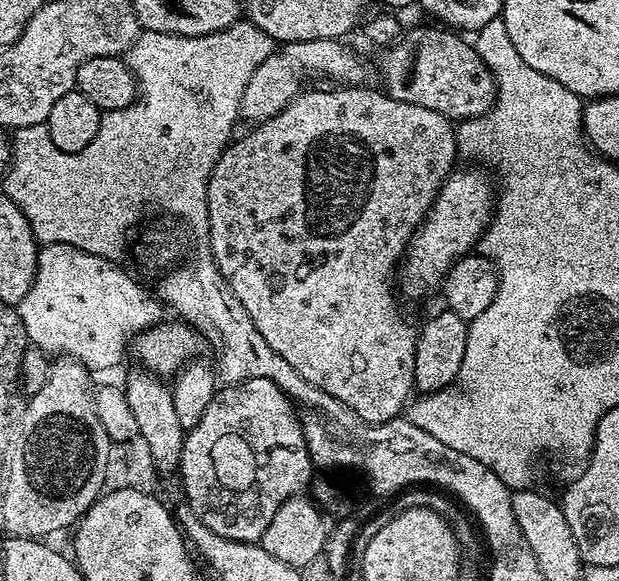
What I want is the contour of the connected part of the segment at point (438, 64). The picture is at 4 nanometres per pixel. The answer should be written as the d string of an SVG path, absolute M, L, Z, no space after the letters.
M432 26L415 28L409 39L407 35L382 54L386 54L381 59L381 79L385 82L385 94L392 99L407 101L411 105L423 105L423 109L435 109L435 113L446 115L451 121L473 119L476 115L487 113L497 100L497 86L489 66L485 64L483 57L479 57L476 46L470 40L469 43L465 40L468 38L444 26Z

